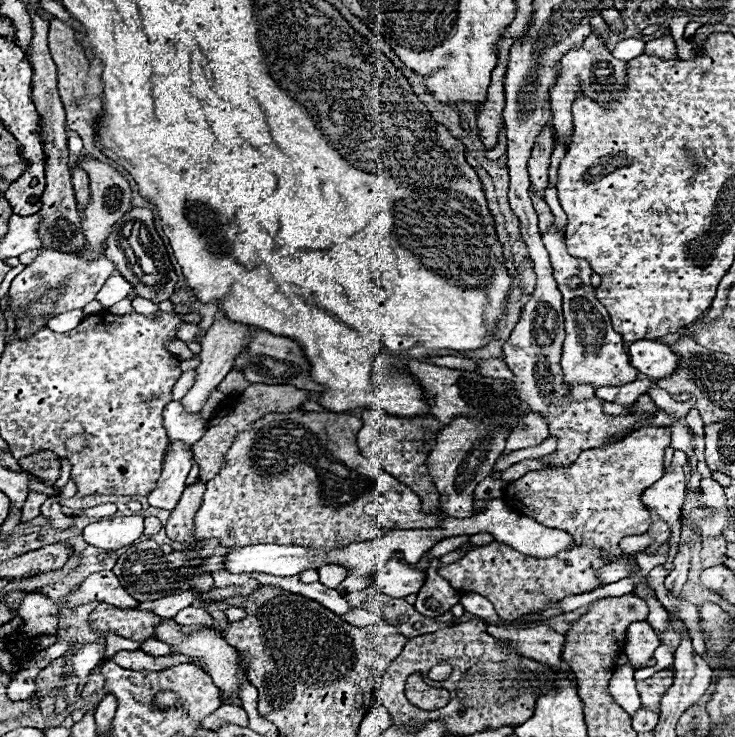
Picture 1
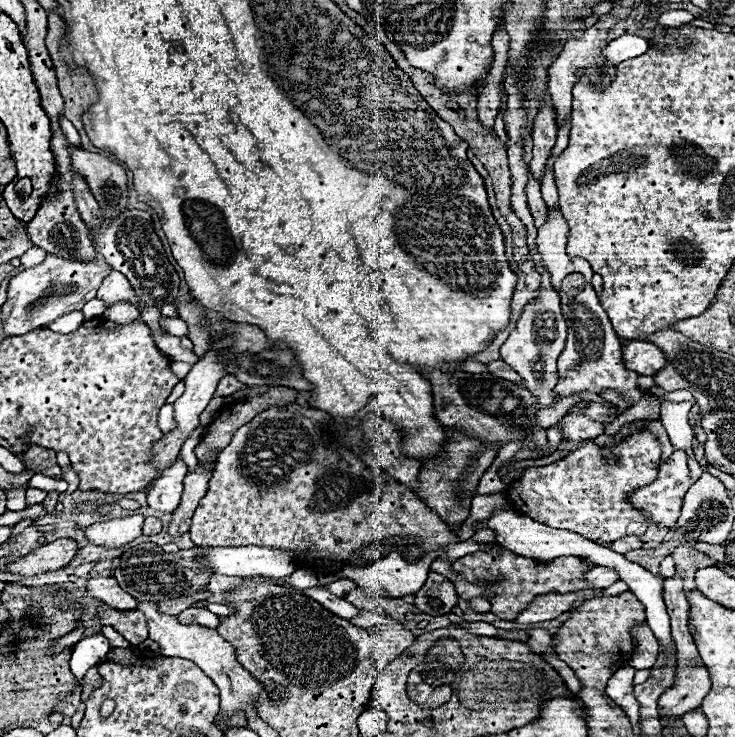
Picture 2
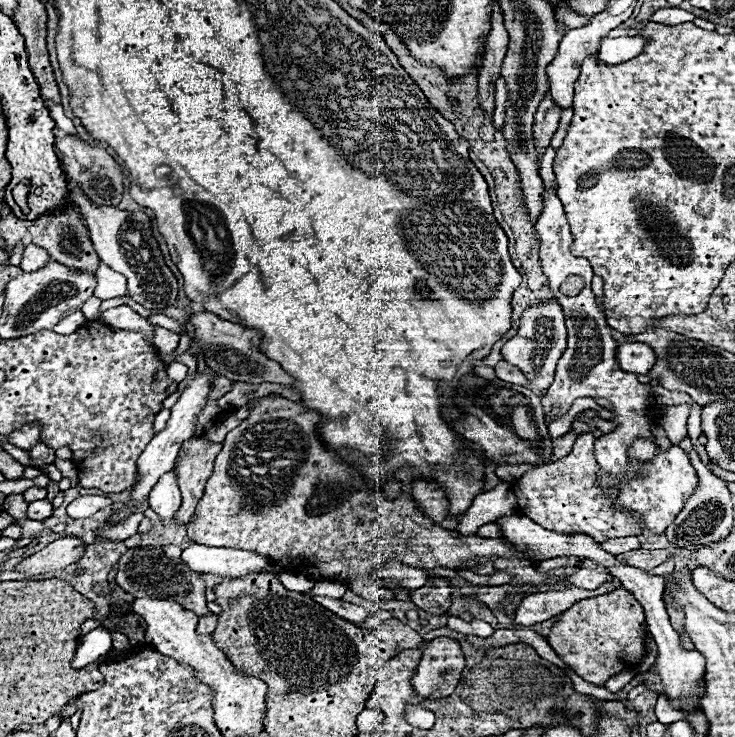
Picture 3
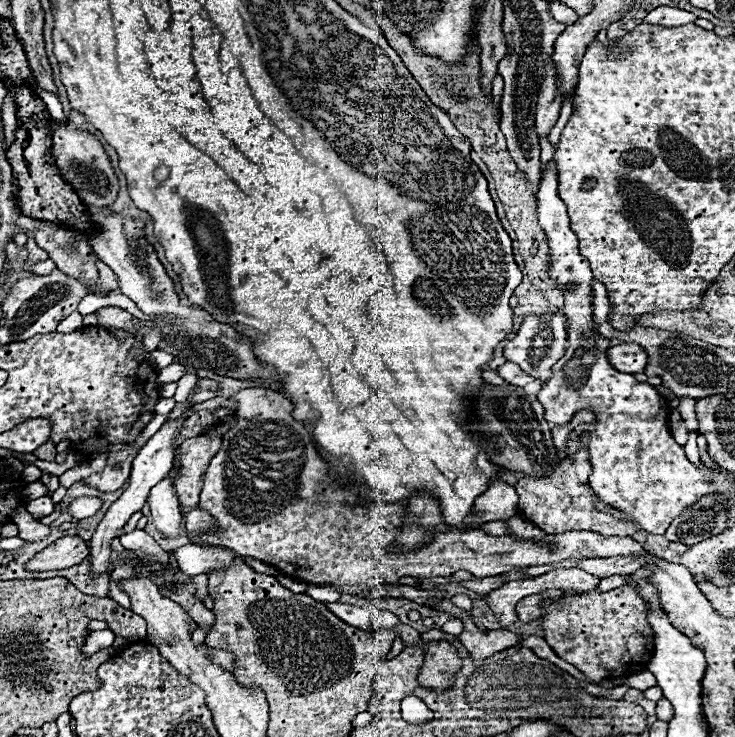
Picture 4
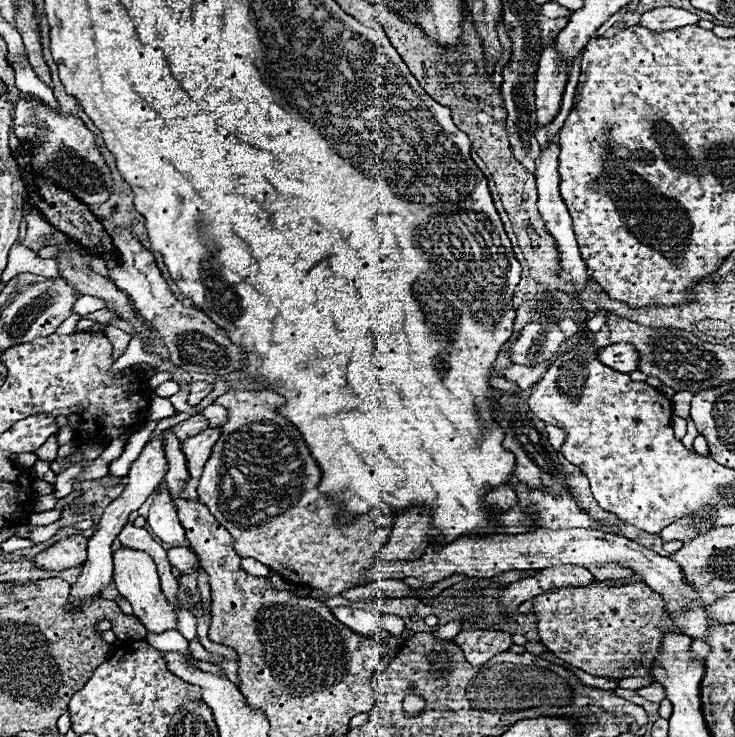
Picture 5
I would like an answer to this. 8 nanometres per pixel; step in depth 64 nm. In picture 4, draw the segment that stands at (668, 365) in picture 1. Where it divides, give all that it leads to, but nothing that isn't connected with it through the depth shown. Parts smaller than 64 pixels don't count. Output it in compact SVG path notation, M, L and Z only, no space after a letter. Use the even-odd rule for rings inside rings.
M624 342L624 344L610 346L606 356L608 356L608 362L620 372L626 372L626 374L644 372L646 352L634 342Z

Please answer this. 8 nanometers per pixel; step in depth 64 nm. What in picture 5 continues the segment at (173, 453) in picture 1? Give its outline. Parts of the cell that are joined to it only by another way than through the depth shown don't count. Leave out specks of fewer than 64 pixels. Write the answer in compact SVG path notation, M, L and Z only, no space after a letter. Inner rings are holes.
M166 486L160 488L156 502L150 506L150 514L148 514L148 524L152 528L152 532L166 544L172 546L182 546L188 548L188 540L184 536L184 528L180 526L180 520L176 516L176 510L172 506L170 494L166 492Z

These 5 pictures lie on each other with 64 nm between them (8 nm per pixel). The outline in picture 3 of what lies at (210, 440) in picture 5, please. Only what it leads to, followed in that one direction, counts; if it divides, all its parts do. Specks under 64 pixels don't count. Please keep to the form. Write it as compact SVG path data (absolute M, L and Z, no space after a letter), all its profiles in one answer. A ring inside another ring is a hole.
M204 436L190 438L182 444L178 460L176 460L176 474L178 486L182 494L182 506L176 514L176 524L188 524L190 516L196 510L200 496L204 494L204 484L212 474L212 460L220 452L222 444L210 442Z

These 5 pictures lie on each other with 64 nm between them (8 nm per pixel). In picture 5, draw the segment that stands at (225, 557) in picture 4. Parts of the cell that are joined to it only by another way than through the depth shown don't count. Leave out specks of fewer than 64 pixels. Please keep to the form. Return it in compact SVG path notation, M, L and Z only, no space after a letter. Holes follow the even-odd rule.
M170 548L166 554L170 566L176 566L182 574L192 574L200 570L200 562L190 548Z

